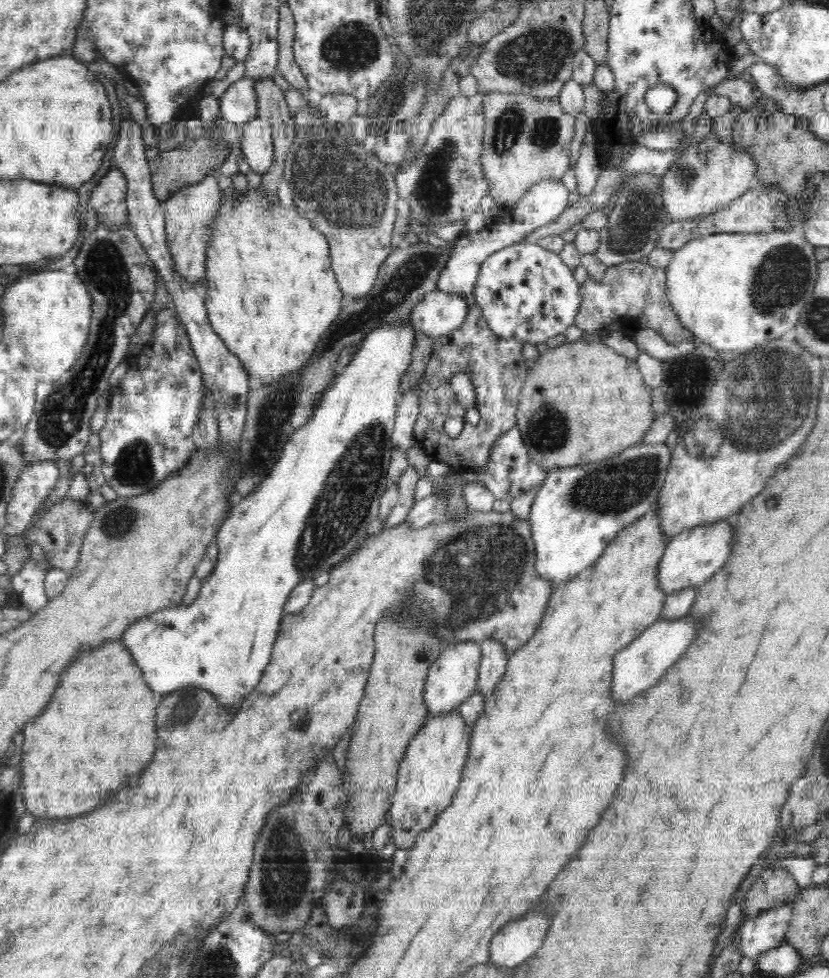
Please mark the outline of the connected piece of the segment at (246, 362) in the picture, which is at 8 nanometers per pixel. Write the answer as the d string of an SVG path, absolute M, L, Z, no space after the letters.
M258 190L248 192L246 198L236 198L234 194L228 198L224 198L222 208L216 212L216 218L212 220L213 226L210 227L210 235L208 238L208 252L206 252L206 274L207 291L205 292L205 305L207 308L209 323L212 330L217 334L221 341L224 342L226 348L240 359L241 365L246 369L249 378L260 378L260 382L265 386L272 386L274 382L296 374L298 370L302 370L302 366L310 360L310 356L314 354L320 336L328 330L328 326L332 326L332 322L338 318L344 298L340 287L338 286L336 275L331 267L330 251L327 238L316 230L312 223L299 213L299 210L290 210L284 206L268 206L262 200L262 194Z

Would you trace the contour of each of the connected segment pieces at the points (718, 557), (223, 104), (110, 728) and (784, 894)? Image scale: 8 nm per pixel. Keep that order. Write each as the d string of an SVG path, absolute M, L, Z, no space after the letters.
M730 517L726 521L685 530L670 538L656 573L656 582L660 589L664 589L664 593L669 595L679 592L680 589L698 587L708 582L708 579L718 573L729 560L732 550L732 526L733 517Z
M242 78L234 82L220 99L220 119L247 123L259 116L255 81Z
M121 640L104 641L90 652L80 653L67 666L47 708L21 731L24 737L20 750L21 796L26 812L32 812L38 820L76 817L94 810L106 792L128 786L156 752L157 699Z
M768 870L762 873L742 901L744 905L744 918L742 923L754 919L768 909L782 907L791 904L802 888L787 871Z

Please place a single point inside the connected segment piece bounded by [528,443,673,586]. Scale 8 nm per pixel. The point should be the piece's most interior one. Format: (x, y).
(579, 510)

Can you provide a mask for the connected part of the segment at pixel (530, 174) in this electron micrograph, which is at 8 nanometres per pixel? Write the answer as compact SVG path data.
M493 93L483 97L483 115L485 116L483 149L479 165L487 176L490 196L500 206L516 204L520 198L538 182L546 179L561 180L564 172L570 169L570 144L574 138L575 117L568 115L560 106L558 98L530 98L526 95Z

